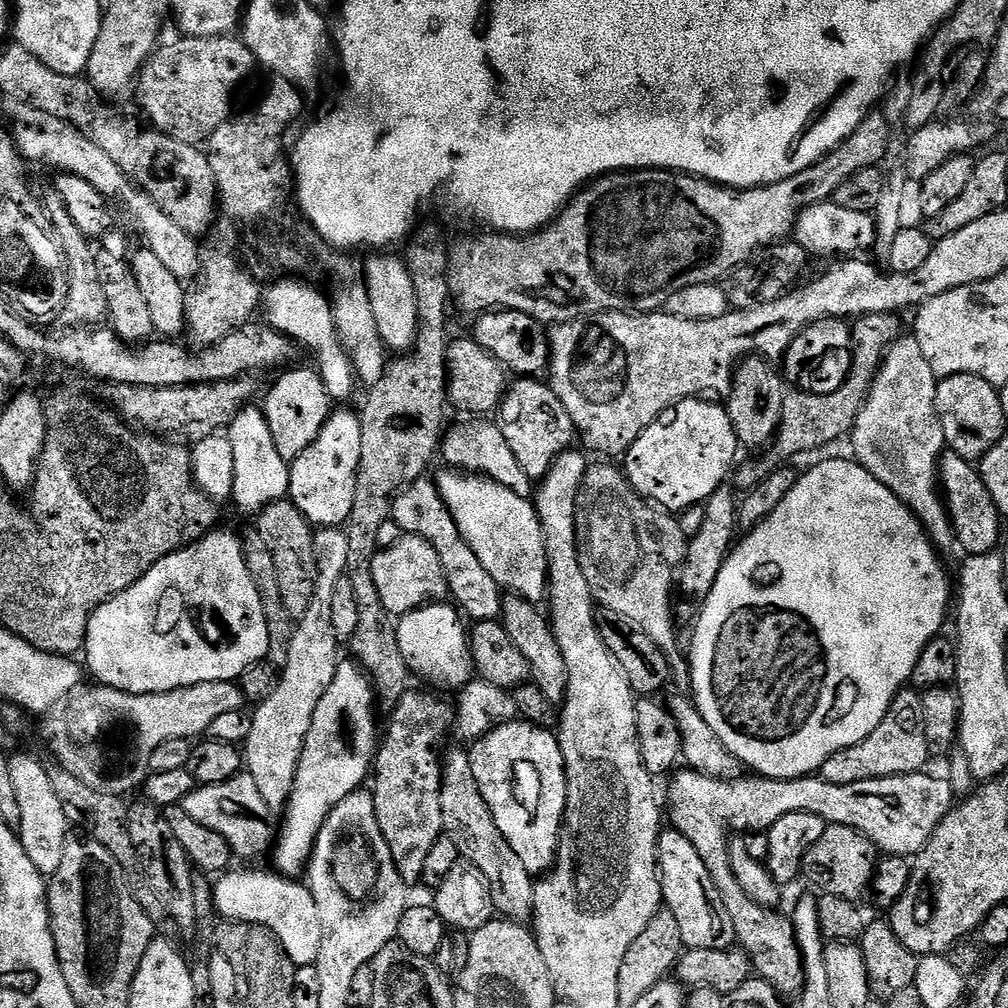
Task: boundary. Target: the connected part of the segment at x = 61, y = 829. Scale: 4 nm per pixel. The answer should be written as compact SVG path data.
M13 755L10 759L10 774L22 813L22 826L18 830L20 841L30 862L34 862L44 877L50 878L62 862L62 850L70 836L66 810L62 810L62 802L58 802L58 793L54 791L52 772L44 769L32 756Z

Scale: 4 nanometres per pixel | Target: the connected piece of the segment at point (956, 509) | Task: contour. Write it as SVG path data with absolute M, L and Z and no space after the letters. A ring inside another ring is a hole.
M945 451L940 458L940 483L946 497L948 512L952 515L956 544L964 547L968 556L996 552L1002 517L996 508L994 498L990 496L990 490L982 482L979 467L975 463L964 460L958 454Z

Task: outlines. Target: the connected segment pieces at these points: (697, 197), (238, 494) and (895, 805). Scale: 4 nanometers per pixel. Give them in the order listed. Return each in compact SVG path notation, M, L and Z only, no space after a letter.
M873 110L861 122L858 130L854 130L854 134L850 134L835 150L827 152L817 164L785 180L779 180L773 184L761 184L759 188L726 188L723 184L714 184L710 180L703 180L701 176L686 176L682 172L665 172L662 168L638 168L635 172L609 172L607 176L599 176L598 179L585 184L560 211L560 215L551 224L545 224L539 232L505 234L488 230L483 233L485 236L464 240L456 249L453 247L448 257L448 285L452 291L451 303L455 307L457 304L464 312L476 312L475 314L493 310L521 312L545 326L565 324L571 320L580 320L583 316L593 316L599 312L659 312L670 298L670 294L674 294L686 286L715 284L723 281L726 275L737 267L747 264L760 249L777 241L787 241L793 235L796 220L802 214L802 210L815 204L831 201L834 190L838 190L838 186L842 186L842 182L846 182L846 178L858 174L858 170L883 165L884 155L888 149L889 133L890 125L885 120L883 111Z
M256 406L242 409L228 425L226 435L234 450L234 486L230 497L231 503L234 502L238 507L256 514L267 504L285 499L288 496L290 464L278 454L274 446L274 434L270 434L270 426L263 411Z
M928 770L890 778L870 778L846 786L826 782L818 774L799 776L793 780L775 780L759 774L741 774L735 779L719 780L702 772L683 771L677 771L671 777L672 785L668 788L666 812L667 815L668 812L672 815L671 827L681 832L690 841L690 846L694 846L698 854L702 854L702 863L706 865L706 870L710 870L710 878L714 878L714 886L718 886L718 894L722 894L722 902L730 914L730 922L734 922L736 944L743 948L744 953L750 958L753 973L770 986L774 986L777 993L784 998L799 997L804 984L803 956L799 950L798 939L795 938L795 926L785 913L783 916L775 907L759 905L742 890L741 883L731 869L728 828L737 828L736 832L740 834L758 832L772 828L774 822L778 822L778 818L786 818L786 814L818 814L824 819L825 825L837 824L858 830L868 839L868 843L876 845L883 855L914 858L928 845L936 827L954 806L951 779L944 777L943 780L940 776L931 776L931 771Z

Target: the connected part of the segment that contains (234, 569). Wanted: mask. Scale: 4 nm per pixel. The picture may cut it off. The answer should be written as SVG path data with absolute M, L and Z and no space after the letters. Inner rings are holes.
M213 530L195 544L162 558L150 566L134 586L94 610L88 623L84 652L89 670L103 687L141 696L202 682L236 682L248 668L267 657L270 630L266 626L260 591L254 586L244 558L244 544L234 533L220 531Z

